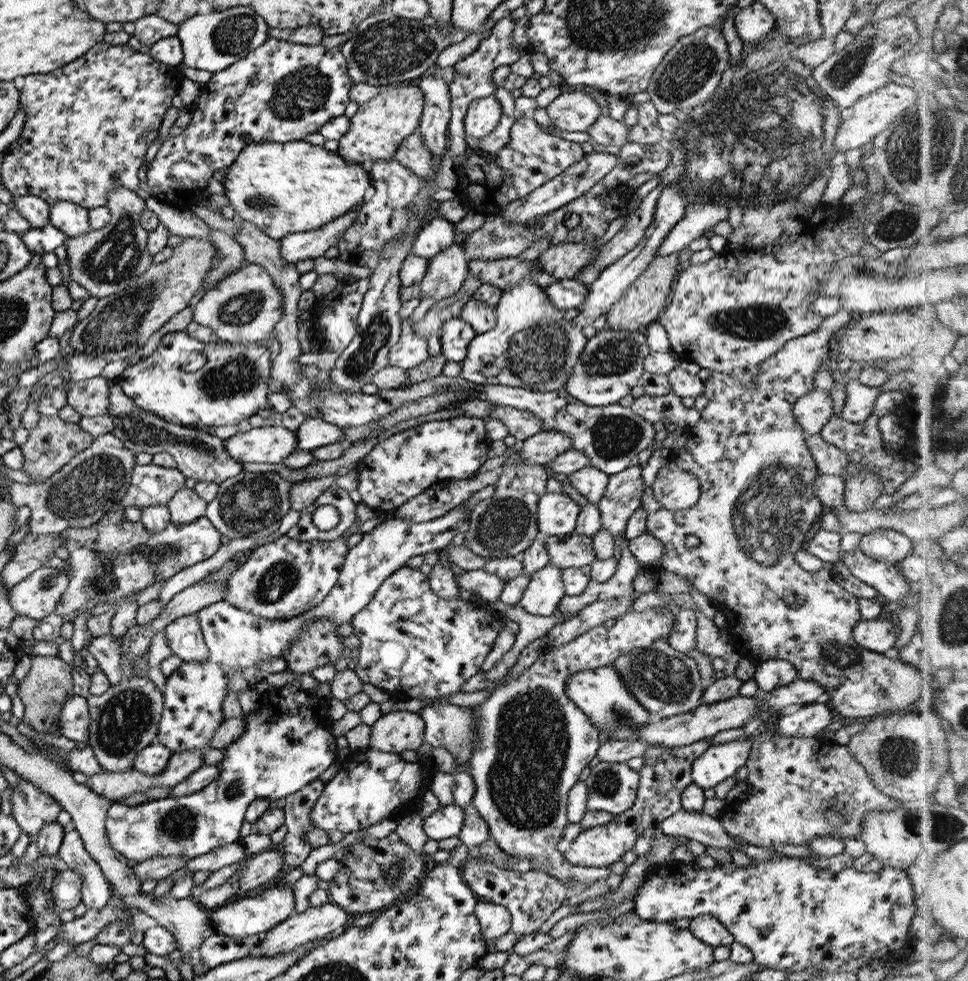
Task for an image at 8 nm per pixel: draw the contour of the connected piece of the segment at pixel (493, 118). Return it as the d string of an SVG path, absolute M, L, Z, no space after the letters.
M493 95L472 100L463 117L465 136L482 139L491 133L501 116L501 107Z

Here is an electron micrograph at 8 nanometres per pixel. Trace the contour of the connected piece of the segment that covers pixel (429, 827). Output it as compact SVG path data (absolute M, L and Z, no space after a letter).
M439 805L429 817L422 820L421 828L427 838L443 840L449 836L457 836L463 824L463 811L459 805Z

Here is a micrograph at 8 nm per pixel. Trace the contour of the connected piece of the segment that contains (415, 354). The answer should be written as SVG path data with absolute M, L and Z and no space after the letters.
M415 333L398 336L397 342L387 353L387 364L403 370L413 368L428 358L426 348L426 337Z

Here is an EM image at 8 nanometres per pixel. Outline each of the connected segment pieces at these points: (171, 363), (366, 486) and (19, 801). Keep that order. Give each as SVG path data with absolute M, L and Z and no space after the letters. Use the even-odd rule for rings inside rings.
M185 330L169 332L160 337L160 341L155 350L149 356L140 361L134 361L135 366L124 369L116 376L115 382L121 386L125 396L133 400L133 404L143 410L153 412L159 418L171 424L192 425L203 424L203 426L229 426L237 424L240 420L245 420L253 415L256 410L269 408L266 396L269 395L269 351L265 345L249 345L241 343L235 345L220 345L219 341L203 343L189 337ZM191 352L199 352L205 356L205 363L194 372L181 370L181 363L189 358Z
M464 415L395 432L376 443L355 465L360 503L385 513L439 482L468 478L485 462L489 442L483 421Z
M20 778L19 785L12 789L10 801L12 817L20 830L28 835L37 835L41 827L53 822L62 809L52 796L41 792L24 778Z

